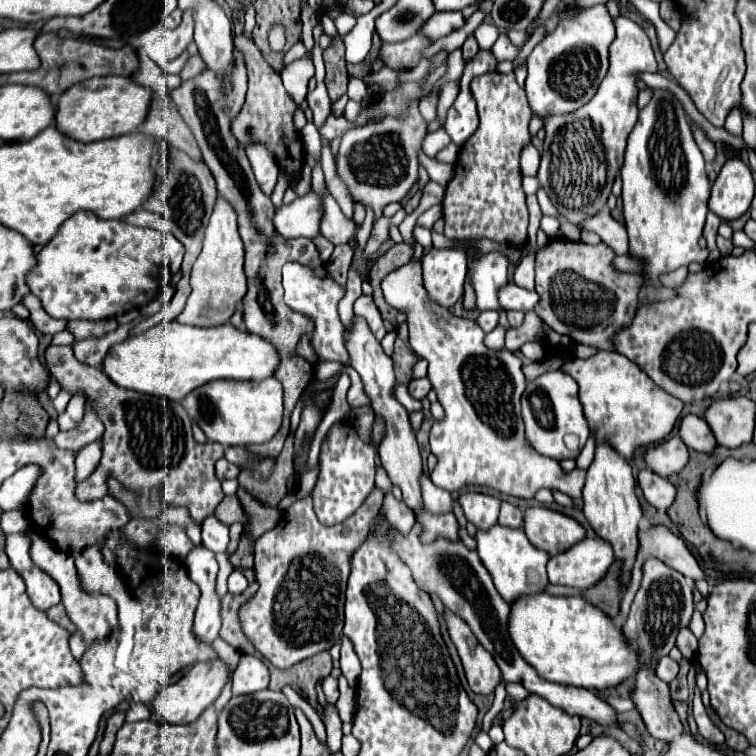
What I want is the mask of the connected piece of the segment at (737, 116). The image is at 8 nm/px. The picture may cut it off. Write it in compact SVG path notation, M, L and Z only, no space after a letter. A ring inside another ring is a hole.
M733 109L727 116L724 128L732 135L741 136L743 130L742 117L739 109Z

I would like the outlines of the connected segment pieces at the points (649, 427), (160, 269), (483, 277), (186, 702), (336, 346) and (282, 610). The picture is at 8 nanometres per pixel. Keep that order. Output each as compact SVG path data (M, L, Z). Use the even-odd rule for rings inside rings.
M597 351L587 359L573 359L561 367L579 383L579 399L597 443L609 441L627 461L635 459L639 449L661 443L677 425L683 403L657 387L637 363L621 353Z
M79 211L37 253L37 263L25 279L31 293L41 299L43 309L51 317L101 321L115 319L139 307L141 301L153 301L159 295L165 271L163 235L157 229L107 221L95 217L91 211Z
M485 253L479 261L471 265L471 281L477 293L477 309L503 311L497 303L497 291L505 287L507 281L507 257L503 253Z
M219 657L213 661L193 665L187 671L187 675L183 675L177 683L161 689L161 693L155 697L155 701L153 701L155 719L161 723L191 723L191 721L195 721L221 695L221 689L227 685L229 675L231 675L231 667L225 661L221 661Z
M289 261L283 267L283 289L285 289L285 305L291 307L297 313L303 313L313 319L313 331L311 331L311 347L317 353L319 361L339 361L339 363L349 363L347 349L343 345L343 323L337 313L337 303L345 297L345 287L341 287L329 271L325 277L317 277L311 267L305 267L301 263Z
M373 489L355 515L335 527L325 527L313 513L311 497L305 497L285 511L285 527L275 527L257 539L253 571L259 591L241 607L239 617L255 649L275 667L287 669L295 661L327 651L341 639L349 561L367 537L381 503L383 493Z

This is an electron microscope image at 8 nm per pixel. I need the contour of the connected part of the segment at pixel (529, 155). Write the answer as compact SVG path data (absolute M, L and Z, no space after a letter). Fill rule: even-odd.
M529 143L521 151L521 173L537 175L537 169L539 169L539 151Z

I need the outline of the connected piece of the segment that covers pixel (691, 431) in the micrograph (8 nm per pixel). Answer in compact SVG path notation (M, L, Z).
M685 415L681 419L679 435L683 443L693 451L701 451L709 455L717 447L717 441L713 439L713 433L709 431L707 423L703 421L703 417L697 417L697 415Z

